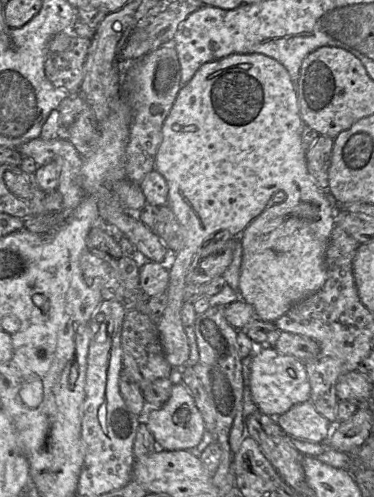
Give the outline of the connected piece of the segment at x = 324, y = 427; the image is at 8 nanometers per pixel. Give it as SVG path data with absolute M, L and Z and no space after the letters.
M311 401L292 406L276 422L292 438L320 444L328 440L334 427L316 411Z

